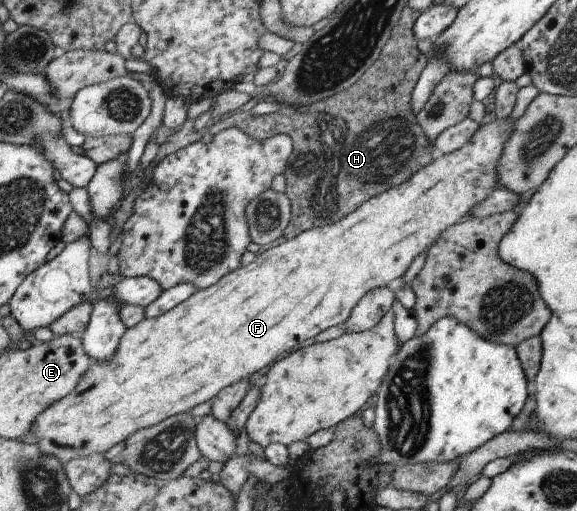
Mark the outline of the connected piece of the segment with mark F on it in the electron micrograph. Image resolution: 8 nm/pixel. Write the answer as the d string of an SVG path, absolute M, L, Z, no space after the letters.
M495 119L493 122L480 125L473 132L470 140L461 146L458 150L448 154L443 154L434 161L430 161L425 167L422 167L418 172L415 172L408 180L400 183L400 186L393 186L384 192L368 199L368 202L363 202L356 210L350 214L343 216L340 220L319 227L298 233L294 238L280 242L278 246L272 246L268 250L258 253L251 263L240 265L236 270L231 270L221 276L213 285L203 289L198 289L192 293L187 300L179 302L170 310L164 311L162 314L156 315L155 318L144 317L139 323L125 329L122 337L119 338L116 350L111 356L111 359L103 361L92 361L88 368L81 374L79 383L59 401L53 402L47 406L38 416L32 421L31 429L29 430L28 440L22 438L24 443L32 443L34 440L38 450L47 457L54 457L61 463L67 463L78 457L92 456L93 454L104 453L108 448L112 448L114 444L122 442L127 436L134 434L137 430L145 429L146 427L154 426L162 422L165 418L172 415L182 414L194 408L197 404L202 404L206 400L210 400L221 388L236 382L237 380L247 378L253 373L266 368L268 364L272 364L278 360L283 353L290 352L294 348L300 346L303 340L310 340L319 332L326 330L328 327L342 326L343 322L349 317L354 305L363 296L363 293L368 292L371 288L394 285L399 280L404 272L408 270L410 262L414 256L422 252L426 246L431 245L434 239L447 229L450 225L458 223L464 218L468 218L467 212L472 205L475 205L480 199L483 199L495 186L495 162L500 156L503 142L511 133L513 122L508 123L506 119Z

